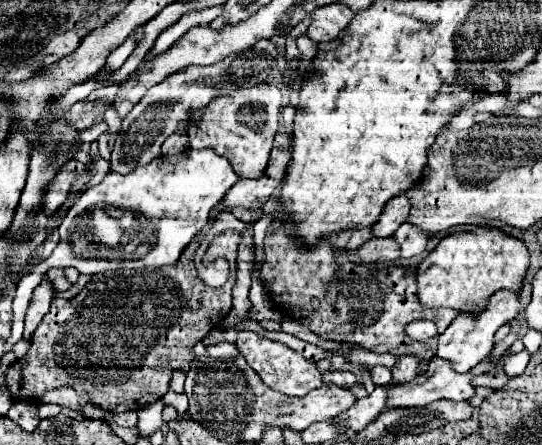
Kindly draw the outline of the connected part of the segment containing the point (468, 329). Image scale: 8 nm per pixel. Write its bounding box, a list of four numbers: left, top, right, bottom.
[437,291,519,373]

